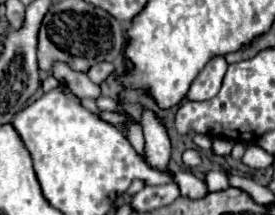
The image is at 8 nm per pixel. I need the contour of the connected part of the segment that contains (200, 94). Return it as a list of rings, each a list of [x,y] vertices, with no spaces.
[[[222,56],[212,58],[206,68],[198,74],[198,78],[192,82],[190,90],[188,90],[188,100],[194,102],[204,102],[210,100],[218,94],[218,90],[222,88],[222,78],[226,76],[226,60]]]

